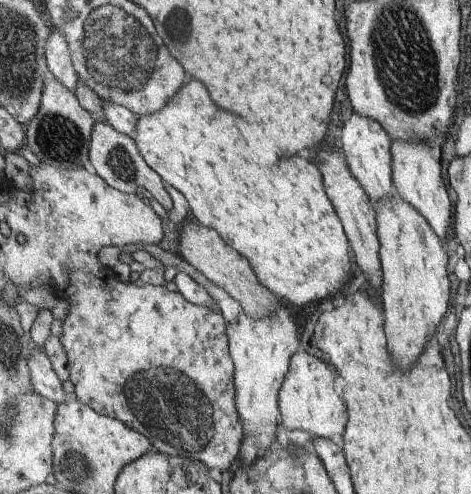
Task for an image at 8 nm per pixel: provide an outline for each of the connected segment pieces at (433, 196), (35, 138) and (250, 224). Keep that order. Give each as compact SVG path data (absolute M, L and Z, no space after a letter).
M395 139L391 143L390 155L394 191L397 192L399 198L413 205L424 216L432 230L444 238L451 222L451 204L447 200L439 162L431 158L429 146L423 141Z
M49 75L40 105L37 116L27 124L26 140L32 152L40 161L59 168L90 167L90 144L97 120L92 112L83 108L76 91Z
M191 80L189 84L185 84L185 86L180 88L180 91L165 105L165 108L162 108L159 112L146 114L138 119L135 140L137 141L139 152L142 152L147 164L150 164L151 168L154 168L165 182L183 194L195 219L201 224L217 230L227 244L230 244L237 252L240 252L244 257L247 257L247 260L250 260L250 265L254 268L261 284L270 288L278 298L291 308L305 306L305 304L311 304L315 300L327 302L331 299L331 294L339 290L345 282L345 278L347 278L347 274L351 270L351 254L353 250L342 220L327 194L324 176L320 171L320 167L314 163L313 159L305 160L303 156L291 156L291 158L279 158L277 154L273 158L263 156L259 148L251 148L251 134L245 134L241 130L241 126L249 126L249 122L245 118L241 118L239 114L231 114L231 112L219 108L213 102L213 98L211 98L209 90L205 88L205 84L199 82L199 80Z

